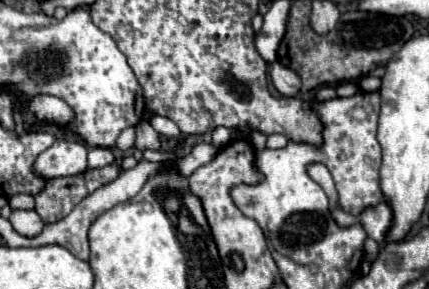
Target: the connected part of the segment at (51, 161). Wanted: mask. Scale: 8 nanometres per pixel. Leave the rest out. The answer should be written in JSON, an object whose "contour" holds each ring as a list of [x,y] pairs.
{"contour":[[[57,138],[49,150],[37,156],[33,172],[45,180],[59,176],[75,176],[87,170],[87,146],[81,140]]]}

